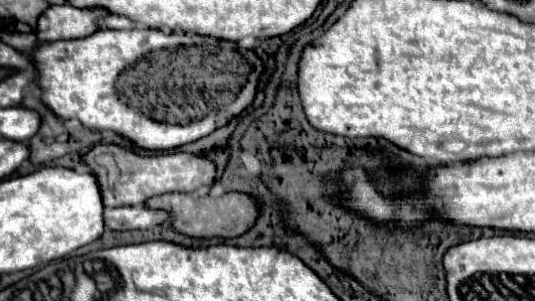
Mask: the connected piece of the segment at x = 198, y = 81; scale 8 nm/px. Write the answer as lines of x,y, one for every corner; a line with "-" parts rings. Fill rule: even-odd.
98,29
96,33
84,39
40,43
36,61
40,61
40,81
36,83
44,91
42,101
58,117
80,119
84,127
96,131
114,129
116,133
134,141
134,145
152,151
176,149
180,145
198,141
230,123
230,119
234,119
248,105
252,105
258,91
260,75
266,71
264,61
256,53
240,49
232,41
198,33
162,33
160,29
-
116,81
128,105
122,101
116,89

